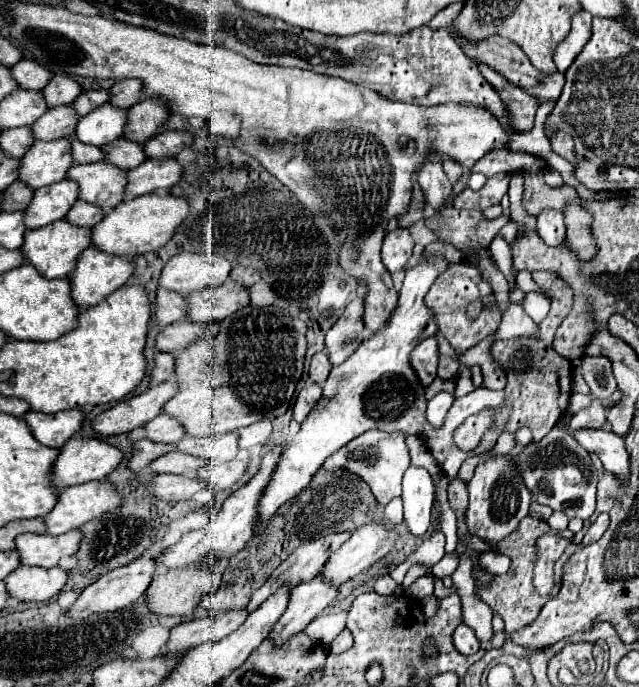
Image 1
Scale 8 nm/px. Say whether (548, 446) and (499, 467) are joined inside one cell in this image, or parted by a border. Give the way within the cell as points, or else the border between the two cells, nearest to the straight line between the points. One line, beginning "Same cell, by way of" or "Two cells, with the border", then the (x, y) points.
Two cells, with the border (511, 455), (512, 459), (510, 462), (516, 467), (525, 487), (531, 492), (532, 501)

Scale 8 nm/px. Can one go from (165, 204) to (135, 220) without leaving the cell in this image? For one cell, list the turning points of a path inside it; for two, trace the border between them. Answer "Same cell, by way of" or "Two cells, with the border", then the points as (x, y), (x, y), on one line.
Same cell, by way of (141, 211)

